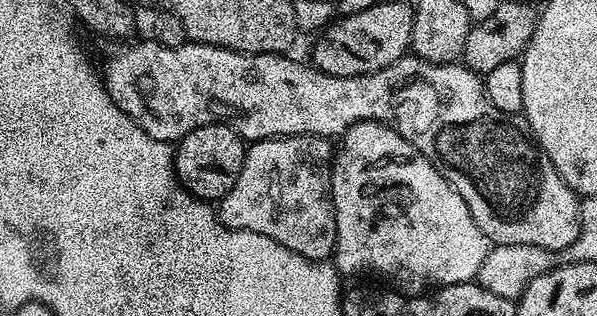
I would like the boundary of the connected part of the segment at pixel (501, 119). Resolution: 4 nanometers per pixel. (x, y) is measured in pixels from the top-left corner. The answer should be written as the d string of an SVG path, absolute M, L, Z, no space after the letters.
M146 38L142 44L132 44L125 46L130 46L130 48L123 49L106 68L103 68L105 89L111 94L115 106L119 106L119 110L126 112L144 132L151 134L151 138L180 142L188 132L195 130L199 126L218 122L237 122L233 121L237 119L241 119L239 131L242 137L249 142L271 140L274 136L303 136L306 134L337 138L344 133L345 129L353 124L358 124L360 120L376 120L382 124L392 126L404 140L411 142L411 146L415 146L415 150L419 150L419 154L426 156L441 171L443 178L447 178L447 182L459 194L459 198L463 198L463 202L467 202L467 210L471 210L471 218L475 218L479 230L483 230L485 237L494 245L530 244L531 246L539 246L561 254L564 253L565 247L571 242L575 242L575 238L579 234L581 229L581 205L578 193L574 192L565 183L565 179L561 177L559 170L555 170L551 158L547 158L547 154L541 151L541 145L523 131L522 117L517 114L500 112L495 106L495 102L491 102L491 98L485 93L484 79L478 73L470 72L464 63L429 64L425 60L420 60L418 56L406 54L400 56L391 66L387 66L378 72L371 72L367 76L332 76L326 72L317 71L312 63L300 64L299 61L292 60L292 55L289 54L232 52L226 48L216 48L210 44L194 44L192 42L186 42L178 48L169 49L167 46L157 44L152 38Z

